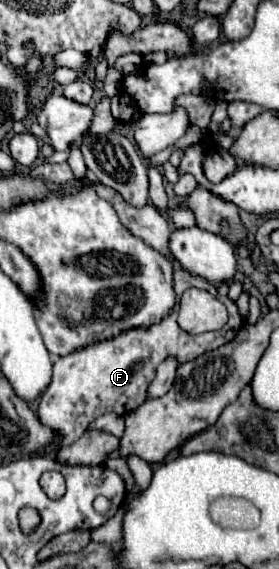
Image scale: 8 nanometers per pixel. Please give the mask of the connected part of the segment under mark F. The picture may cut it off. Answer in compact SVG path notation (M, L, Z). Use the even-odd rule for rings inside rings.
M177 268L173 280L177 296L181 296L191 286L203 288L217 296L229 310L229 322L221 330L183 338L183 330L177 324L177 308L173 308L173 312L159 324L153 324L149 328L131 328L115 338L85 346L81 350L75 350L73 354L57 358L53 364L53 380L39 400L39 420L45 426L57 430L63 436L65 446L73 444L87 430L89 422L93 422L101 414L115 412L119 416L125 416L133 412L137 406L141 406L145 402L145 390L149 382L155 378L155 370L163 360L175 358L179 364L195 360L205 350L219 348L221 344L233 340L237 330L245 326L245 318L239 314L237 304L229 296L219 296L217 288L205 278Z

